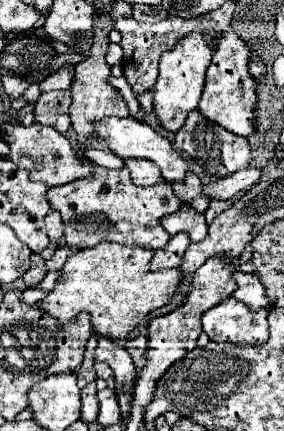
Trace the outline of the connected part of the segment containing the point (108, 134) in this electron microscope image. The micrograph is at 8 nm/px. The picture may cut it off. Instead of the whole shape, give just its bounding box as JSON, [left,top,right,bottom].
[93,116,189,182]

